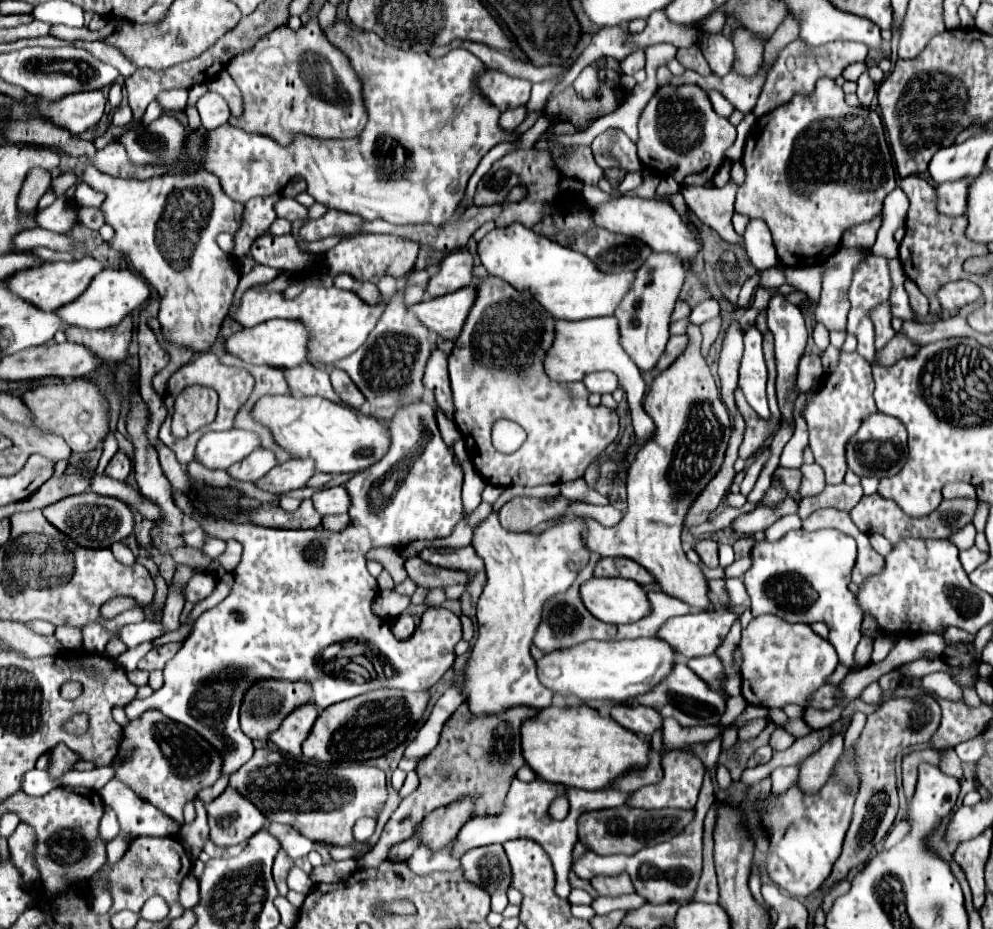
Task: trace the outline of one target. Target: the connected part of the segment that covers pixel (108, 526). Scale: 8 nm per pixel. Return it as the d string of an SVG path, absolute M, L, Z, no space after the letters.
M84 491L78 495L64 497L48 507L44 507L44 517L60 529L66 537L72 537L78 545L84 545L88 549L106 549L116 541L126 539L132 533L132 511L128 505L124 505L120 499L114 497L102 497L94 491Z

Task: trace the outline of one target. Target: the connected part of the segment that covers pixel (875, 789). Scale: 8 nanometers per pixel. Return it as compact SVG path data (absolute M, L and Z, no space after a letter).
M904 697L904 699L890 699L890 701L884 701L880 705L878 711L874 711L872 715L868 715L868 723L858 739L858 755L862 757L860 761L860 775L862 775L862 787L860 787L860 793L856 797L856 805L854 805L854 813L852 813L852 821L850 821L850 827L846 831L846 839L844 839L844 847L842 847L842 853L838 857L838 861L834 863L836 869L832 869L830 877L824 881L822 889L830 889L832 885L836 885L840 879L844 879L850 869L858 867L858 865L864 865L866 859L870 857L870 851L872 847L882 841L886 837L886 831L890 829L890 825L894 823L896 819L896 813L898 813L898 793L896 793L896 773L894 773L894 757L898 751L902 751L904 747L908 745L914 745L914 743L926 743L932 739L932 733L936 733L940 725L940 705L934 697Z

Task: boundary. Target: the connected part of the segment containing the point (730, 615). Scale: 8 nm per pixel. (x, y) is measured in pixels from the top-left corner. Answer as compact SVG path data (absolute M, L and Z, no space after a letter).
M702 611L688 613L684 617L670 617L660 627L660 633L656 633L656 637L672 645L678 657L702 657L718 649L736 617L738 615L734 611Z

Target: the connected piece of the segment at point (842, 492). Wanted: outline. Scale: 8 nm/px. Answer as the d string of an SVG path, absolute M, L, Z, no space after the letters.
M846 483L826 485L820 495L814 495L814 497L800 501L798 515L800 515L800 519L806 519L812 511L816 511L820 507L838 507L838 509L850 511L856 505L856 501L860 501L860 497L862 497L860 485L856 485L856 487L850 487Z

